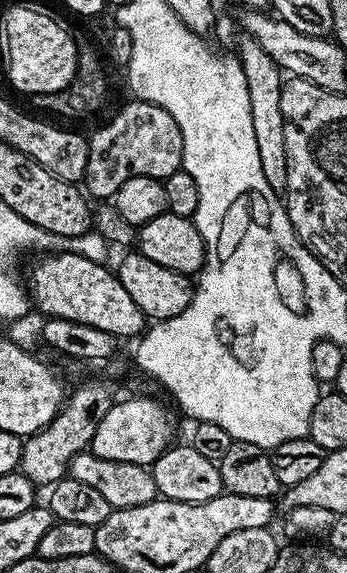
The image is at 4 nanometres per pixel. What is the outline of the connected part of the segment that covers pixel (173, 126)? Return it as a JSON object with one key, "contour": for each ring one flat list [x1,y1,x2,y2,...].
{"contour":[[129,99,114,115,113,121,101,125,88,134,89,150,83,189,90,198,111,199,123,183,132,177,156,177,164,179,182,168,183,137,179,123,163,107,150,101]]}

